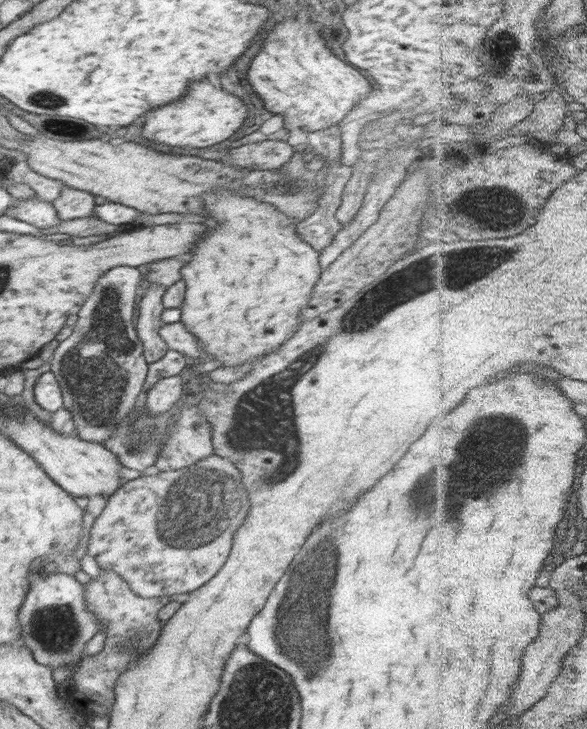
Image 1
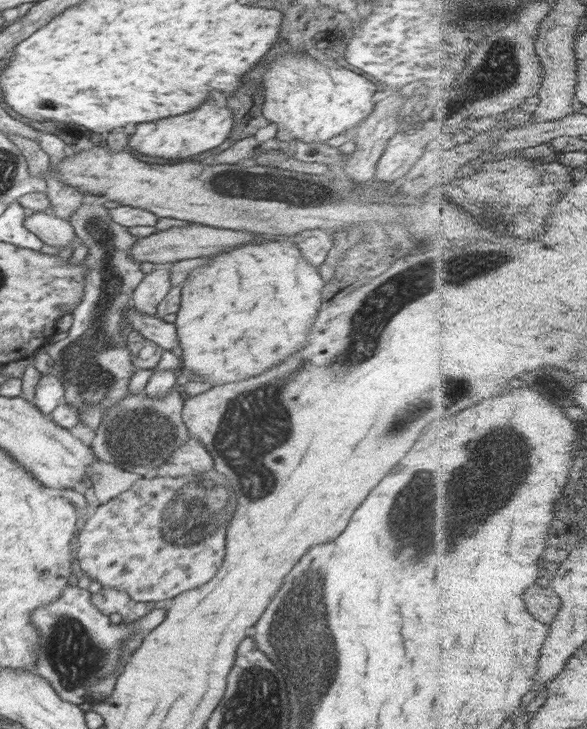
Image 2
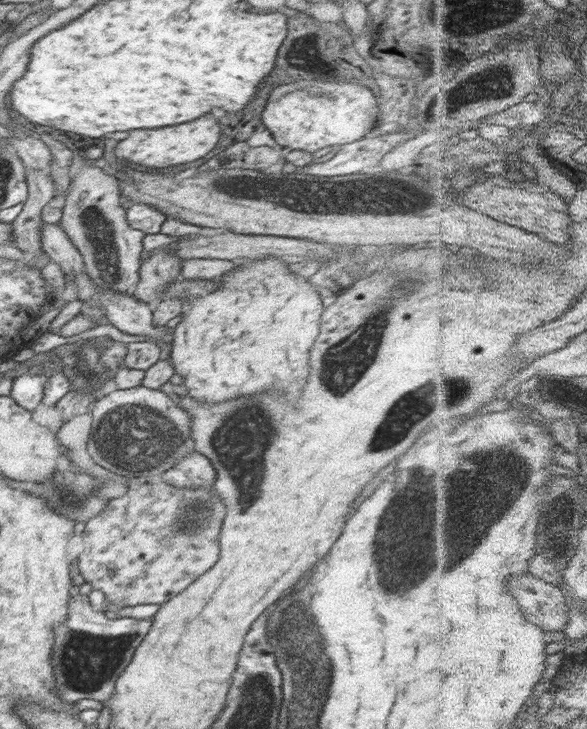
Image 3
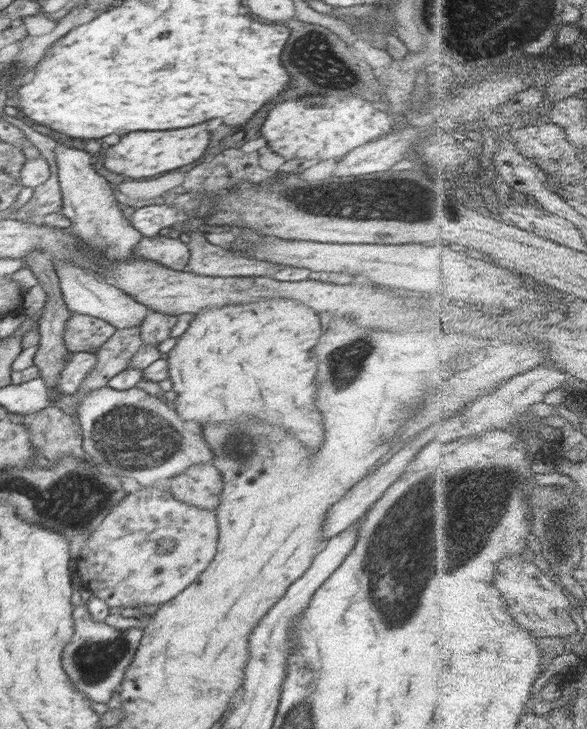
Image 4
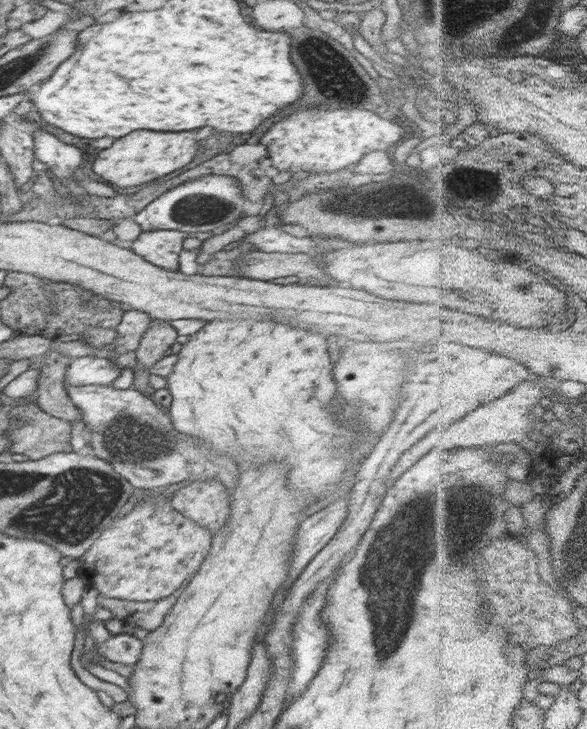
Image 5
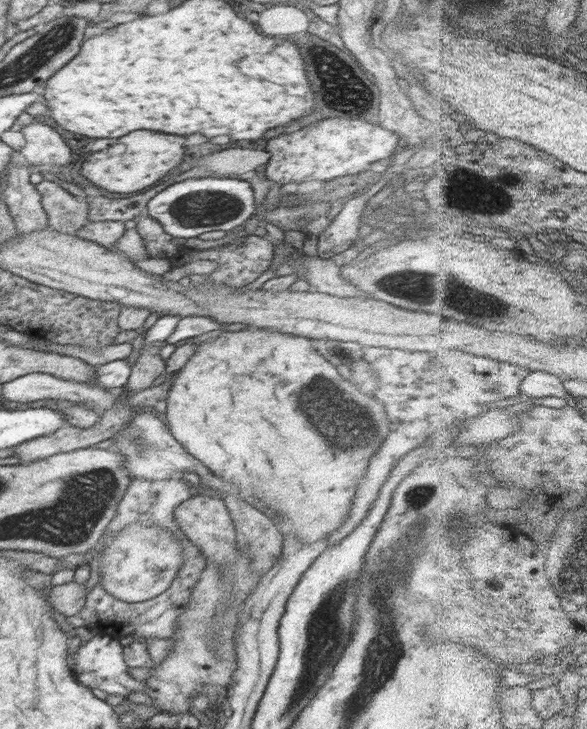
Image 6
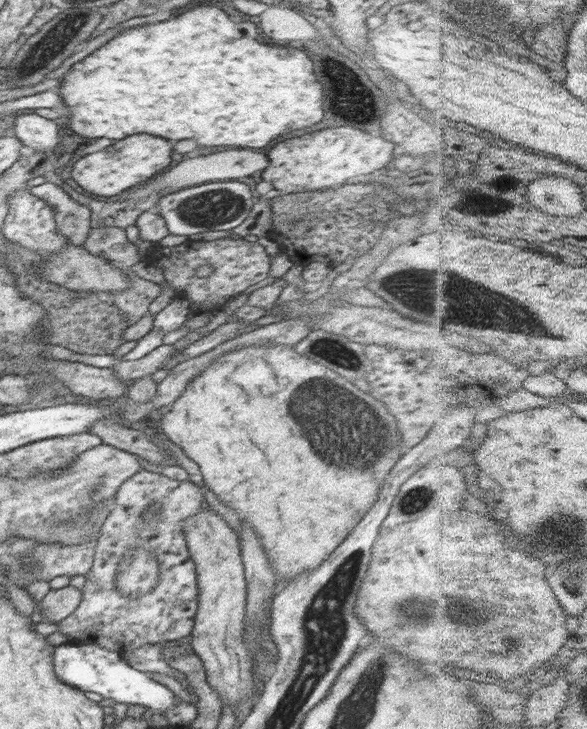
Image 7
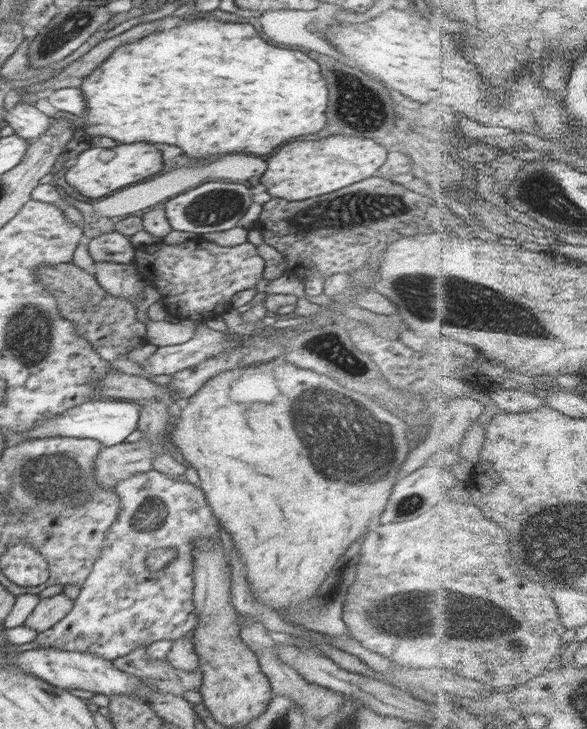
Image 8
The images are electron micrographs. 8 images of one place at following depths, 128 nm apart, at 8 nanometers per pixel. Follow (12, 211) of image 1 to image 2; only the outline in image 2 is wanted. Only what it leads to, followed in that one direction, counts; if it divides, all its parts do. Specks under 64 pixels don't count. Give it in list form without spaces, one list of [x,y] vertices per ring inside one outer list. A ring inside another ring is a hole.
[[[28,211],[23,225],[33,232],[44,244],[66,248],[73,244],[75,232],[68,220],[64,220],[50,211]]]

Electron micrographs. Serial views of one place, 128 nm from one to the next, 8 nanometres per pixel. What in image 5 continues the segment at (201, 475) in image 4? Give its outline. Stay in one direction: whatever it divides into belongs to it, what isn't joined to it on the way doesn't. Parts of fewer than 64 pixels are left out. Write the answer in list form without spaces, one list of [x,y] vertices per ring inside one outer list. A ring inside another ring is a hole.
[[[194,480],[191,484],[174,492],[170,506],[182,516],[189,516],[199,526],[207,528],[212,536],[229,520],[229,492],[222,482],[213,480]]]

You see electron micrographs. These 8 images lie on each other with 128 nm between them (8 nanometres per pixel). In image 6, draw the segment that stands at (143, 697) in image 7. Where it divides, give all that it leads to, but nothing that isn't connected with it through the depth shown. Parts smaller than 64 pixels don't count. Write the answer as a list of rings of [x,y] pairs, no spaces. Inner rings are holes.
[[[99,631],[94,634],[91,640],[81,645],[79,650],[72,656],[72,662],[69,666],[75,675],[75,678],[84,686],[90,688],[100,688],[108,694],[116,696],[125,696],[131,692],[146,693],[147,684],[144,681],[134,679],[128,673],[128,665],[123,657],[123,640],[112,637],[108,634],[101,634]]]

